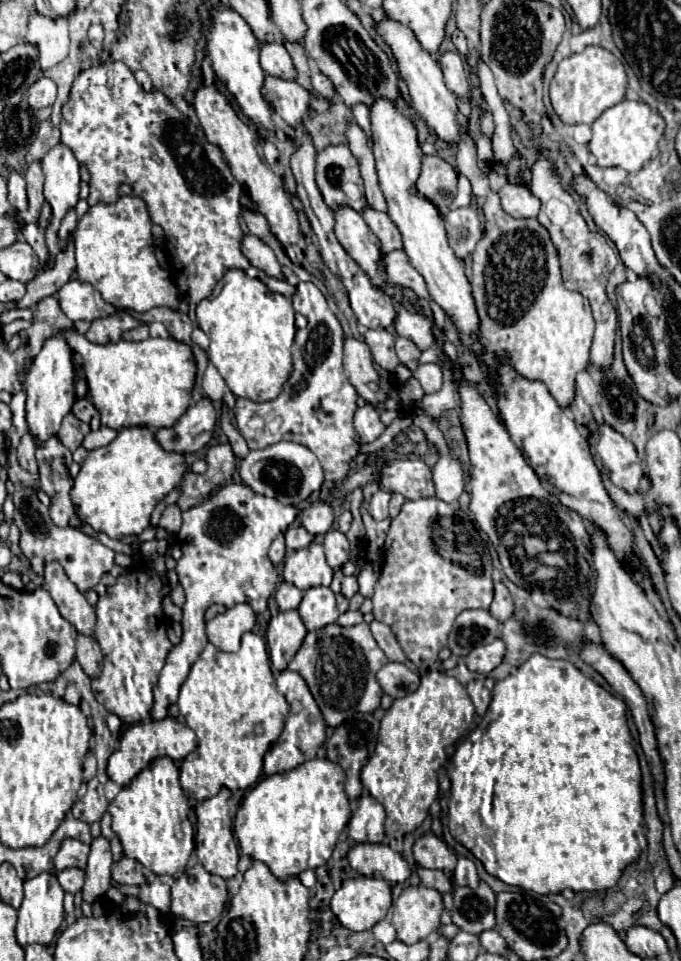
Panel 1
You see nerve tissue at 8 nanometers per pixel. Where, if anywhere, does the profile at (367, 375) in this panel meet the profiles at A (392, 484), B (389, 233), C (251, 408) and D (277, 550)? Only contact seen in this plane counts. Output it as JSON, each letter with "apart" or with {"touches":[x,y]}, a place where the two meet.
{"A":"apart","B":"apart","C":{"touches":[345,370]},"D":"apart"}

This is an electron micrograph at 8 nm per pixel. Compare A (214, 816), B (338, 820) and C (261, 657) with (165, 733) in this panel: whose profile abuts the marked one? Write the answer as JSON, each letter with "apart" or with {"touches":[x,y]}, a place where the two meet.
{"A":"apart","B":"apart","C":{"touches":[196,741]}}

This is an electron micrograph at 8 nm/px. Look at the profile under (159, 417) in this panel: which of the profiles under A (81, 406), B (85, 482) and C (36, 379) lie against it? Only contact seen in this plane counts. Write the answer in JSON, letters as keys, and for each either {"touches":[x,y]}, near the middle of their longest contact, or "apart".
{"A":{"touches":[93,404]},"B":{"touches":[137,425]},"C":{"touches":[67,341]}}

